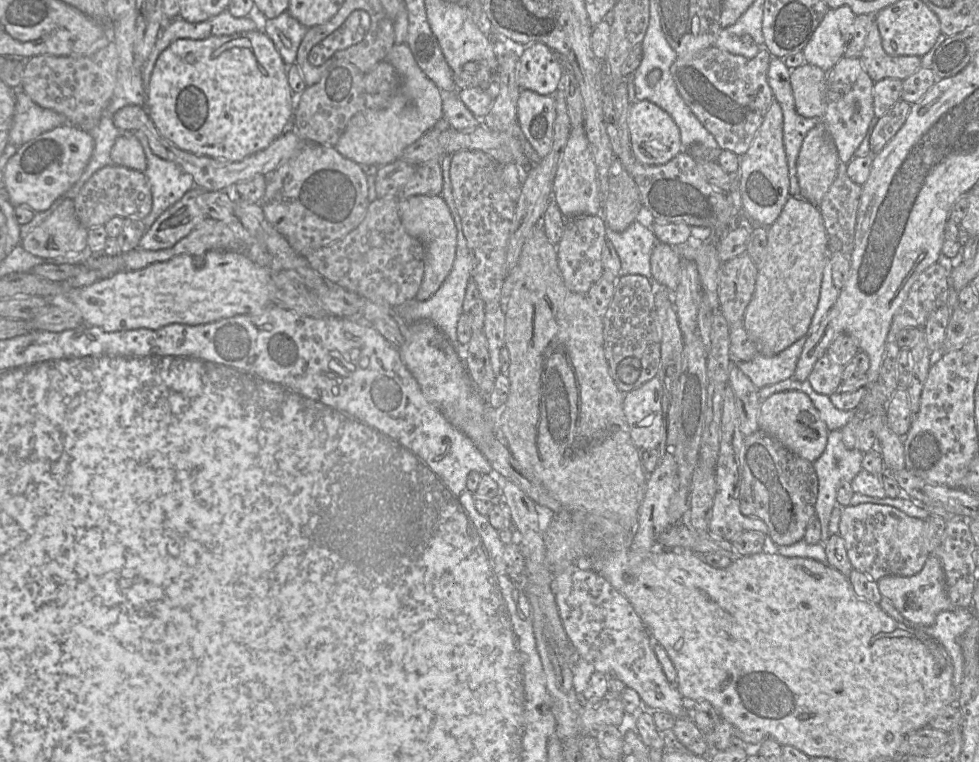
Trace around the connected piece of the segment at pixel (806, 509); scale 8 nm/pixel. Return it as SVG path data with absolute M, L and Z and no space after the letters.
M762 430L744 437L742 445L740 511L758 517L767 527L771 544L789 546L803 539L807 525L816 515L818 477L813 463L805 460Z

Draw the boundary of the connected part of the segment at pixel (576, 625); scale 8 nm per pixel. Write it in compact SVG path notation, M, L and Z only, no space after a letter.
M572 565L553 576L552 591L566 634L583 661L590 663L596 672L614 676L627 688L636 691L645 709L666 711L675 718L687 715L684 709L684 697L675 685L668 682L653 649L655 642L642 620L630 602L604 577L590 566Z

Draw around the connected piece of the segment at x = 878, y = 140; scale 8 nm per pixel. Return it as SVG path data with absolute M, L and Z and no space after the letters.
M900 99L885 115L878 119L870 138L871 155L876 155L883 150L888 142L897 134L904 125L911 110L911 104Z

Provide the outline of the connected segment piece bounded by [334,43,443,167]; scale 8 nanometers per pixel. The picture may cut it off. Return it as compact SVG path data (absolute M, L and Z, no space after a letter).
M406 43L394 44L385 59L397 71L400 87L388 107L366 109L349 121L334 146L344 157L361 166L384 166L398 160L403 151L429 131L443 117L442 91L422 71Z

